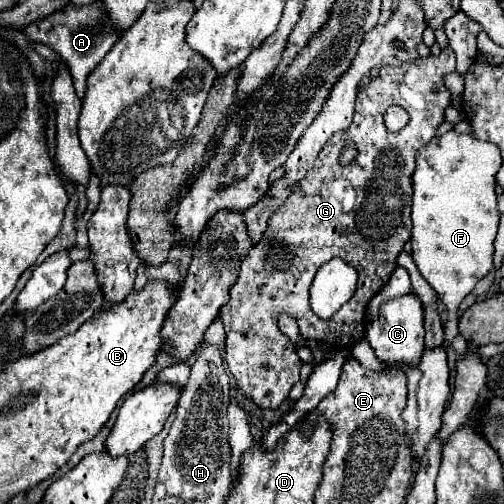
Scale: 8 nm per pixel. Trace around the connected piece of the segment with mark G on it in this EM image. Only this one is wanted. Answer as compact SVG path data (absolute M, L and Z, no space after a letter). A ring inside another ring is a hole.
M444 47L440 55L430 55L426 59L416 59L414 63L402 63L398 67L382 67L376 77L370 79L368 85L358 87L356 95L356 109L354 121L346 133L336 133L328 139L324 149L320 151L310 175L296 183L292 195L276 209L276 213L268 219L268 229L262 235L262 241L256 243L246 259L242 261L238 281L230 291L230 301L220 309L220 317L226 327L226 363L236 377L242 393L250 395L254 403L260 407L278 409L278 405L288 397L292 385L300 379L302 361L296 355L296 345L280 333L276 317L278 313L286 311L292 313L294 319L320 319L310 307L310 283L322 267L322 263L330 261L332 257L344 259L352 265L360 279L356 293L344 305L348 311L338 311L330 319L322 321L306 321L306 333L312 333L314 339L330 339L330 343L340 343L340 347L350 347L356 341L364 339L364 309L366 303L374 293L378 293L390 279L392 271L396 269L396 257L402 253L406 241L410 239L410 207L412 207L412 173L416 153L436 135L436 129L444 123L444 109L450 105L450 91L444 85L444 77L456 69L456 57L450 47ZM390 105L400 105L408 115L410 121L398 133L390 133L384 125L384 113ZM352 139L358 145L358 157L352 165L342 167L338 163L338 155L342 151L342 141ZM384 199L384 209L376 205Z

